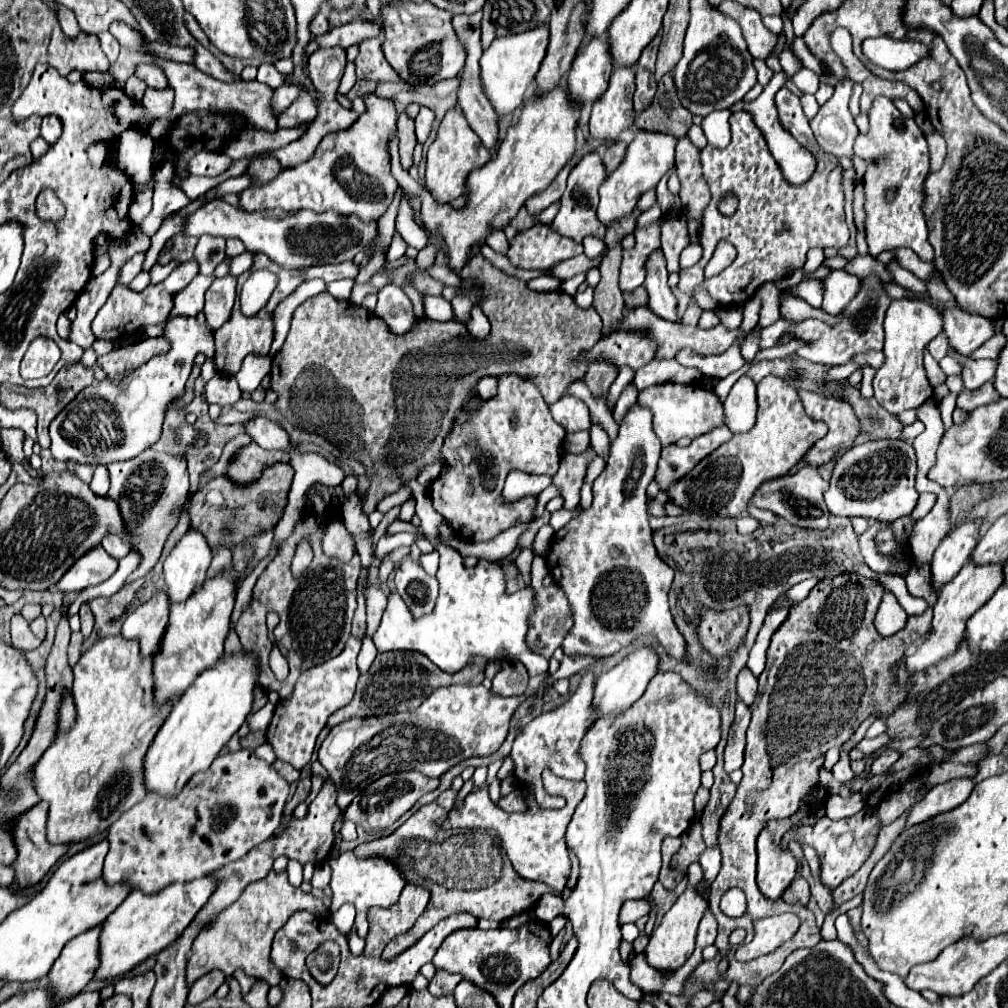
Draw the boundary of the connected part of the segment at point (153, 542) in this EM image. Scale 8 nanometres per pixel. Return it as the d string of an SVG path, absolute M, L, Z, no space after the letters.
M148 448L144 450L144 454L138 454L136 458L108 464L108 470L112 482L108 496L120 504L128 532L132 534L130 546L142 554L140 566L136 568L136 572L128 576L128 580L136 580L148 574L148 570L152 570L154 564L158 562L162 546L170 530L176 526L184 502L188 500L190 492L188 492L186 454L166 454Z

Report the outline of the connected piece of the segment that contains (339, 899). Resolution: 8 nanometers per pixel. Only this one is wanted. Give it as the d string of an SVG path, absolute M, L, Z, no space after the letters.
M344 852L338 858L332 858L330 868L332 868L330 888L334 892L334 898L332 898L332 906L328 908L328 912L332 914L344 902L352 902L356 906L356 934L360 938L366 938L366 934L368 934L368 920L366 920L368 908L370 906L390 908L392 904L396 904L398 896L400 896L400 890L406 886L404 876L398 872L398 868L394 864L390 864L384 858L366 858L366 860L362 860L362 858L356 858L352 852Z

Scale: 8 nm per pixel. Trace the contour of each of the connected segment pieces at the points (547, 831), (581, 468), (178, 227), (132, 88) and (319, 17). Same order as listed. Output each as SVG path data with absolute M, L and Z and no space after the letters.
M548 770L544 774L544 780L548 780L546 784L550 784L552 792L558 790L558 794L568 794L568 802L564 808L560 810L546 810L540 808L532 794L526 796L528 802L528 812L524 814L510 814L500 810L488 796L487 788L476 790L472 794L466 796L464 806L458 812L448 812L448 818L444 822L440 822L442 828L484 828L484 830L494 830L500 840L502 840L502 848L506 850L512 866L518 870L520 876L530 878L530 880L540 880L544 884L548 884L554 890L562 890L568 876L570 876L570 858L568 858L568 846L564 840L566 834L566 826L576 810L576 806L582 802L584 798L584 782L572 782L572 780L564 780L564 778L556 778L556 776L548 776Z
M588 446L582 454L566 454L560 462L560 470L552 478L552 484L560 490L564 498L564 508L576 508L580 502L580 490L588 464L594 460L596 452Z
M176 215L166 219L157 233L151 238L151 247L147 252L142 271L148 271L156 263L157 257L166 241L181 233L186 223L186 215Z
M130 76L128 80L126 80L126 84L124 84L124 88L122 88L130 98L136 98L136 102L140 102L142 100L142 94L144 94L144 90L146 90L146 82L142 82L140 78L136 78L136 76Z
M320 10L320 14L316 14L316 20L312 20L312 34L314 36L320 36L320 34L324 34L328 30L330 30L328 16L324 14L324 10Z

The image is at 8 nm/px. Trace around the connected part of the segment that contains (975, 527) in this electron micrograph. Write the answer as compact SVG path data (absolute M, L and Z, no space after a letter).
M964 522L956 526L936 548L930 564L930 592L938 594L944 582L950 582L960 568L970 560L972 548L978 542L982 522Z

